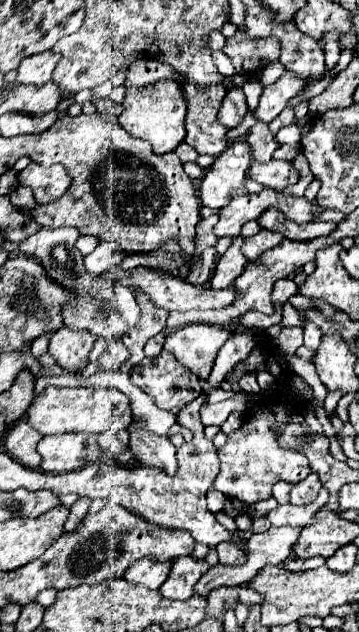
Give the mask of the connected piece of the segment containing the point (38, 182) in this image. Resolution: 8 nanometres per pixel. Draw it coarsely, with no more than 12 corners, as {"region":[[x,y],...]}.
{"region":[[30,162],[18,182],[36,204],[58,200],[70,186],[64,166]]}

